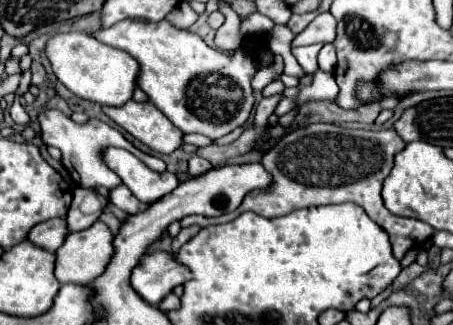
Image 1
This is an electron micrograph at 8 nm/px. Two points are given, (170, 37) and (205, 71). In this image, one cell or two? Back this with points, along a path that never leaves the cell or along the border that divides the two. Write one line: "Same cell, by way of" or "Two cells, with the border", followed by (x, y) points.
Same cell, by way of (201, 69)

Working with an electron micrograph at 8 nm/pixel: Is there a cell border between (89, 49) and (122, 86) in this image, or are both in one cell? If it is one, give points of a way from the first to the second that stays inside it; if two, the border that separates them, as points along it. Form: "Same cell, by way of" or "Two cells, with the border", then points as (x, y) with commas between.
Same cell, by way of (123, 77)

